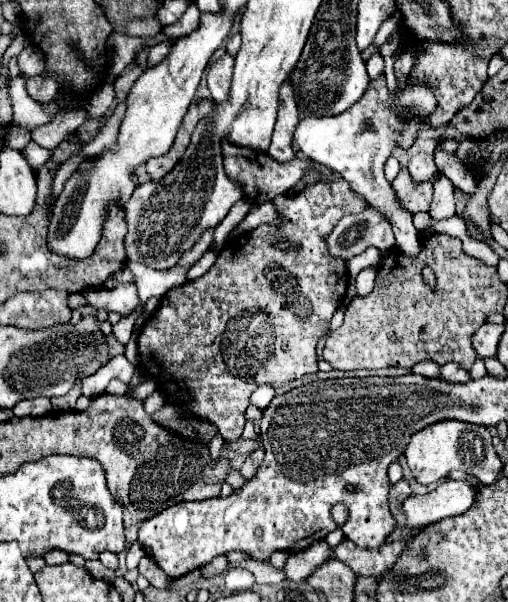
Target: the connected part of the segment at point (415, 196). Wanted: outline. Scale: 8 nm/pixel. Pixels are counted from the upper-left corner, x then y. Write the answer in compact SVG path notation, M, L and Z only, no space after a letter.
M402 168L400 172L398 172L398 176L396 176L396 180L392 180L390 184L392 184L392 190L396 192L396 196L400 196L400 204L404 204L404 210L408 210L408 212L412 212L412 214L416 214L416 212L428 212L428 206L430 206L430 202L432 202L432 182L436 182L436 176L440 176L440 174L434 174L430 180L424 180L424 182L416 182L410 174L408 174L408 170L406 168Z

